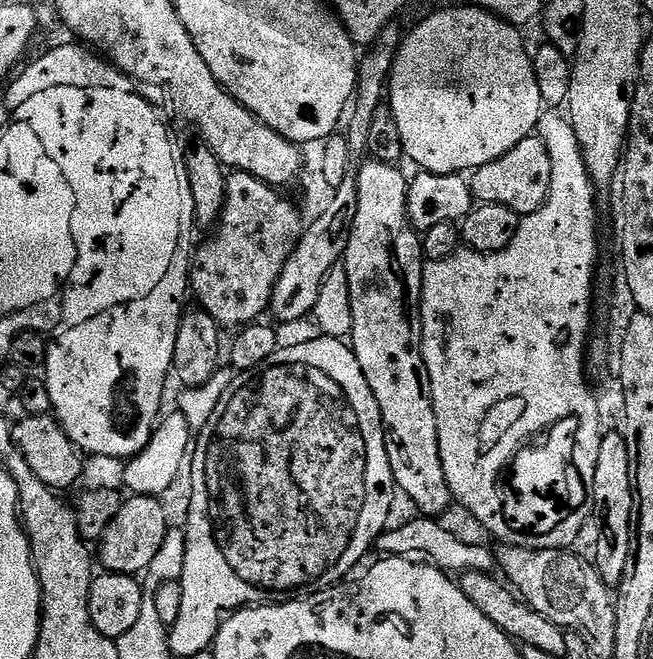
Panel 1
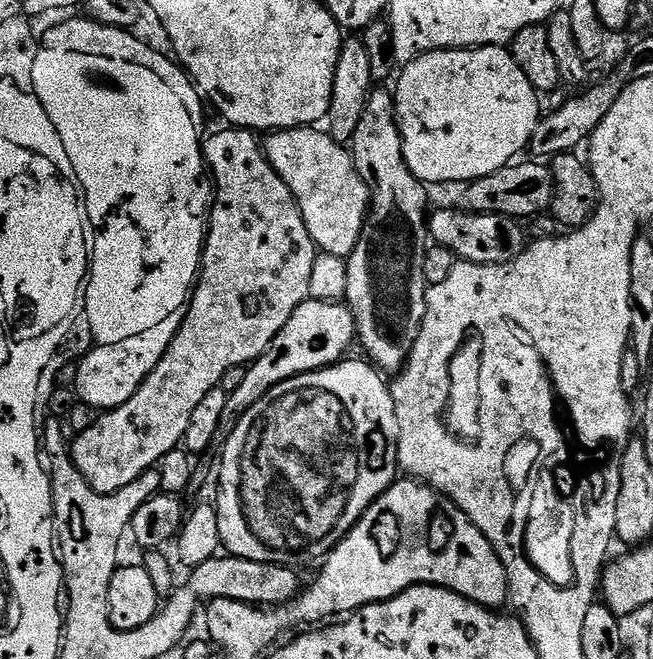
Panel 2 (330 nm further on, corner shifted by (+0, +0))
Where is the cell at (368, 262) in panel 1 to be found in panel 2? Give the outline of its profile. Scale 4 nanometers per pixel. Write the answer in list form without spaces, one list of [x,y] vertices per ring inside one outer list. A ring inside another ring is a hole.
[[[377,87],[368,97],[358,128],[350,143],[352,161],[356,163],[358,174],[368,187],[370,207],[362,234],[354,250],[346,258],[348,261],[346,303],[352,311],[352,317],[356,320],[358,344],[368,351],[367,359],[381,373],[395,374],[408,363],[408,356],[418,338],[422,318],[426,312],[428,288],[423,278],[423,258],[426,249],[424,239],[427,241],[430,236],[428,230],[430,212],[429,189],[406,166],[400,126],[396,122],[396,102],[393,93],[389,89],[387,92],[384,88],[386,87]]]

